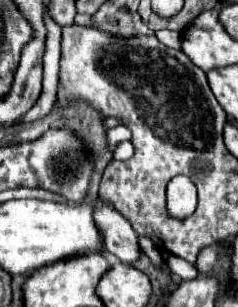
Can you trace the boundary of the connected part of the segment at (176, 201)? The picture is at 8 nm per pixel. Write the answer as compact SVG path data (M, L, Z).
M177 175L167 187L167 207L173 217L187 217L197 207L197 189L189 177Z

